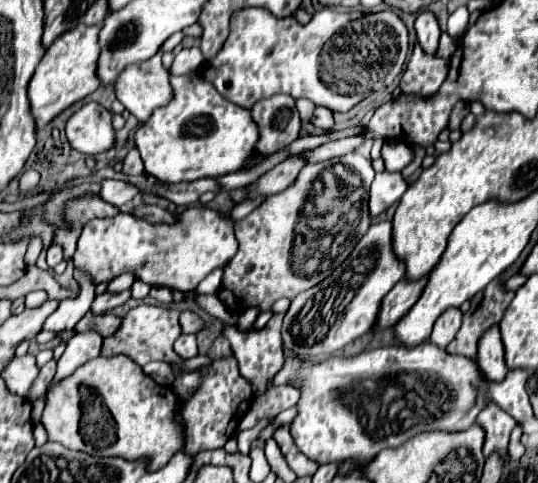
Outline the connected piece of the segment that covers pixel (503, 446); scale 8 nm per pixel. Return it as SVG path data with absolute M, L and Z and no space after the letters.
M489 404L479 416L477 416L477 424L485 430L485 446L483 446L483 454L489 456L491 452L501 452L505 458L505 462L509 462L509 454L507 454L507 444L509 444L509 436L511 430L515 428L515 418L505 414L499 406Z

